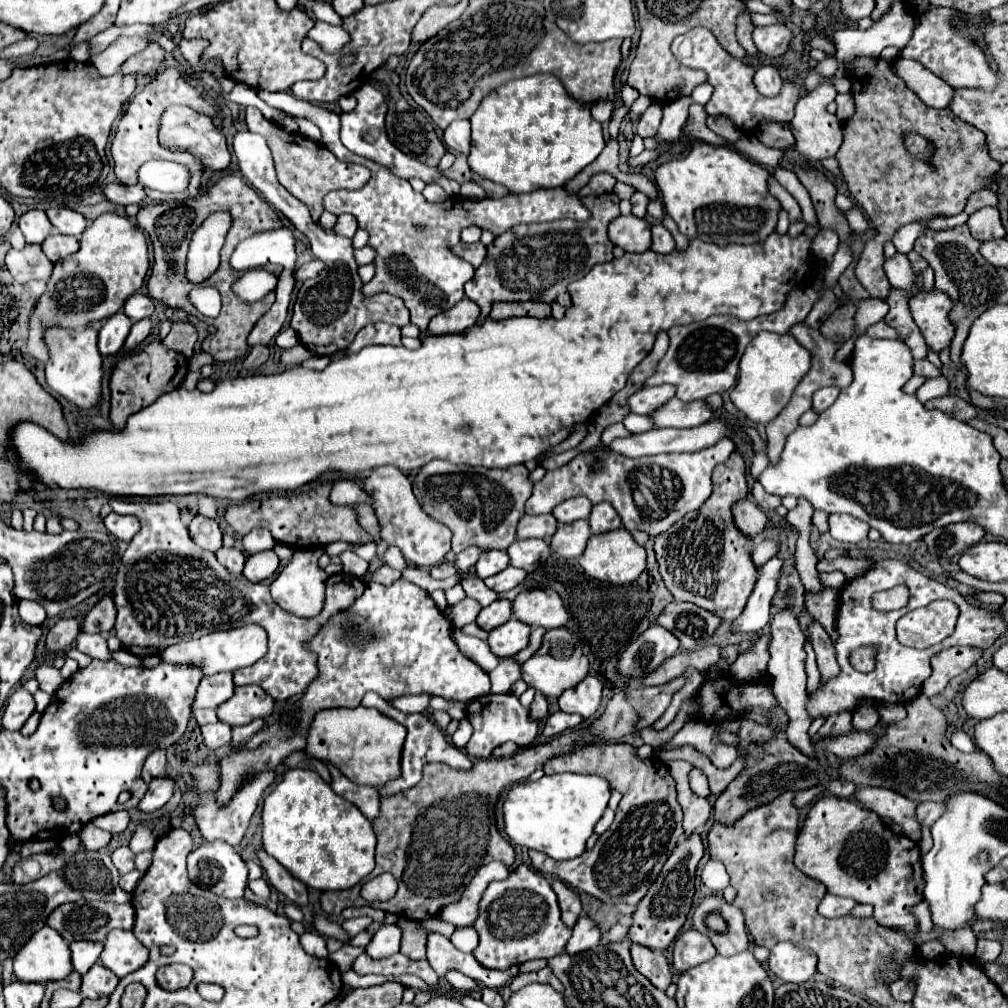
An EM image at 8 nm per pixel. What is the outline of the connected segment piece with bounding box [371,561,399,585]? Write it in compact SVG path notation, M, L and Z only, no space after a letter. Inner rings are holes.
M381 561L381 567L379 567L375 573L371 573L371 581L377 581L377 583L389 585L389 583L393 583L395 579L399 579L399 571L391 569L391 567L389 567L387 563L383 563L383 561Z

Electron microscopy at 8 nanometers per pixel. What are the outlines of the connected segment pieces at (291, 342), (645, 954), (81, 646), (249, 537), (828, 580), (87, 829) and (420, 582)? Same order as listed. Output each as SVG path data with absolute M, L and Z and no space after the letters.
M291 328L283 330L275 338L275 344L281 349L288 349L299 344L299 339L295 331Z
M633 943L631 959L633 959L633 965L637 967L637 971L641 975L645 975L657 989L665 991L671 985L671 971L669 971L669 963L663 953L649 951L647 947Z
M79 633L77 635L77 649L83 651L85 655L93 657L93 659L101 659L101 661L109 661L111 659L111 651L109 651L107 641L105 641L103 635Z
M253 529L243 537L243 547L247 549L247 553L257 553L273 545L275 545L275 539L267 529Z
M835 571L835 573L819 573L819 581L821 581L823 587L835 587L835 589L841 589L845 585L845 577L839 571Z
M87 823L81 831L79 831L79 837L83 841L83 845L87 849L103 849L109 845L111 841L111 833L103 831L103 829L97 829L93 823Z
M409 566L402 571L402 578L415 583L430 594L436 589L447 590L453 587L462 579L462 575L456 574L444 580L436 580L430 577L428 569Z

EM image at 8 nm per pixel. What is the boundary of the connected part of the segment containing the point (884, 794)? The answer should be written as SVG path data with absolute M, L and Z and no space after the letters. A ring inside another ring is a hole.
M861 787L855 797L865 809L871 809L879 817L889 817L899 823L909 839L915 841L921 837L919 821L915 819L915 801L907 799L905 795L899 795L897 791L881 787Z

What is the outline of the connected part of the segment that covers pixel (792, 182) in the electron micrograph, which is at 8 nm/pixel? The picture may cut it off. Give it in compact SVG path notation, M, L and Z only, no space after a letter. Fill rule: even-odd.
M775 167L775 171L773 171L773 175L777 177L777 181L797 199L797 203L801 205L801 211L803 211L803 219L807 221L807 225L813 225L815 221L817 221L817 217L815 217L815 209L813 209L813 203L811 203L811 197L809 197L809 193L805 191L805 187L799 183L799 179L797 179L797 175L791 171L791 169L787 169L787 167Z

